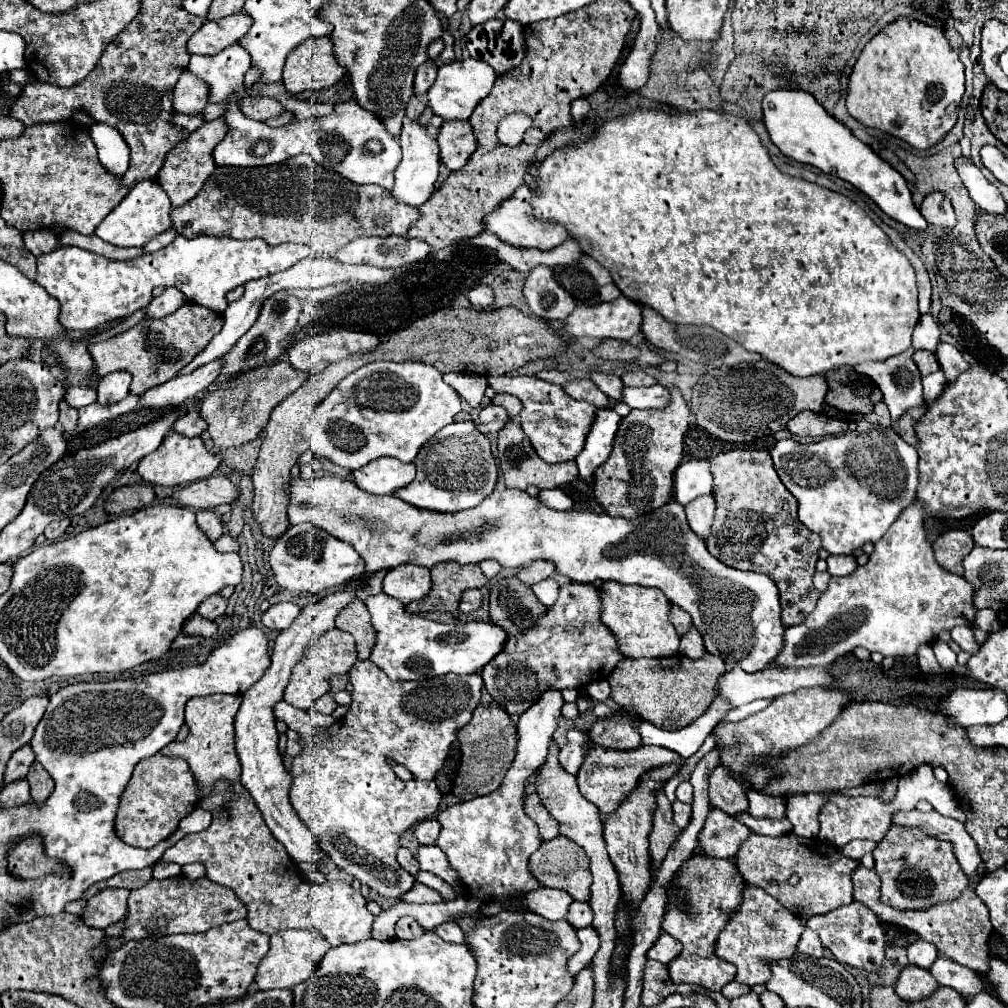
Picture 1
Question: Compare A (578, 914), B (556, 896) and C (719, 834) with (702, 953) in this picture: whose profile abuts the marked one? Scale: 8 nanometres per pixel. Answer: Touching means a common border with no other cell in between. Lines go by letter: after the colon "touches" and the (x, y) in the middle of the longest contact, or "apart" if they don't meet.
A: apart
B: apart
C: touches (718, 857)

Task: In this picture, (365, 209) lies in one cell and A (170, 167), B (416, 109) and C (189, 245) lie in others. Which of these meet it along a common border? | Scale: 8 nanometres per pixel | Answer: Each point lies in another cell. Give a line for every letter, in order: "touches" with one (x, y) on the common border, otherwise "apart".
A: touches (197, 193)
B: apart
C: touches (249, 239)

